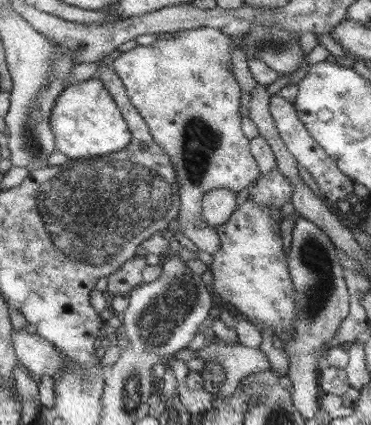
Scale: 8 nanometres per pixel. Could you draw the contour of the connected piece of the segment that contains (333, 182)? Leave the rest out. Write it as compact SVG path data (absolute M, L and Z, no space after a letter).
M277 94L272 95L270 103L270 114L275 120L280 138L284 141L287 149L295 156L297 163L301 167L305 167L309 173L315 178L323 195L327 197L326 204L333 205L337 210L337 202L345 199L347 193L353 193L353 179L344 173L335 163L335 160L322 148L322 146L314 139L314 136L307 131L305 124L297 112L297 106L289 103L287 99L279 97Z

